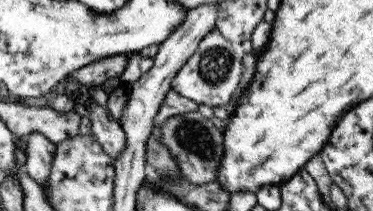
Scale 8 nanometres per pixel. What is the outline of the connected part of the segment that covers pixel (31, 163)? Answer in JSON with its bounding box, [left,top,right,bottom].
[23,132,55,186]

